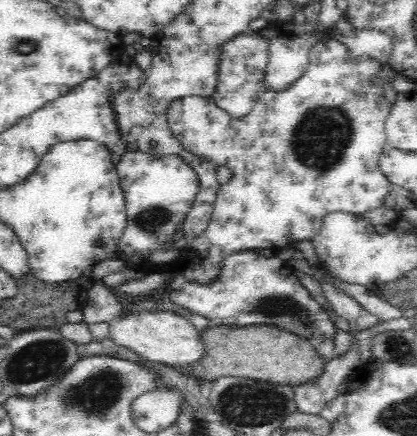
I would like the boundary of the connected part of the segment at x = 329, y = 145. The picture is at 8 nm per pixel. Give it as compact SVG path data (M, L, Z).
M329 36L321 43L316 43L309 50L309 62L306 72L284 92L264 91L260 98L256 100L254 108L250 110L246 116L242 118L230 117L229 114L222 110L209 96L181 96L173 100L168 107L165 108L165 117L169 126L171 135L178 140L181 149L200 159L204 159L217 166L225 166L230 169L232 176L227 184L221 186L217 190L215 196L215 206L213 216L208 228L205 232L191 239L191 247L189 249L182 248L180 255L176 258L176 262L169 263L159 269L170 271L170 279L174 275L182 274L187 280L196 280L197 282L210 282L216 278L218 274L219 262L225 258L227 254L237 253L242 250L259 250L266 247L282 248L284 245L290 245L296 240L309 240L314 238L314 235L320 230L324 217L330 212L350 212L354 215L363 216L366 212L382 207L382 202L389 193L392 184L385 178L385 175L379 169L379 159L382 152L386 149L385 145L385 122L390 112L391 95L387 90L382 90L382 87L375 82L375 74L382 66L382 61L378 58L366 57L358 59L350 53L350 47L340 39Z

